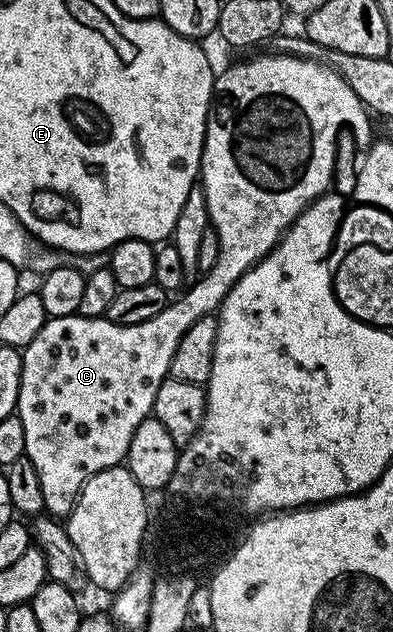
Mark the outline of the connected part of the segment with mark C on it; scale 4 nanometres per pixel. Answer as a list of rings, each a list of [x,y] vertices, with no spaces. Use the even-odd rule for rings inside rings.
[[[272,53],[273,55],[261,55],[258,59],[249,59],[246,63],[239,63],[235,67],[229,67],[225,72],[218,74],[213,81],[213,101],[209,108],[209,120],[205,126],[205,144],[201,154],[201,169],[199,172],[199,186],[205,193],[205,208],[209,214],[209,225],[213,227],[218,235],[218,257],[214,261],[213,267],[208,268],[205,276],[194,285],[190,286],[184,293],[178,294],[177,299],[164,307],[158,315],[151,317],[142,323],[127,325],[124,327],[121,323],[112,323],[108,317],[90,317],[80,313],[68,315],[67,317],[46,318],[43,329],[23,348],[21,357],[21,385],[19,387],[19,397],[17,398],[17,418],[23,421],[23,437],[25,438],[24,458],[35,465],[35,473],[39,473],[39,485],[43,489],[43,501],[45,502],[45,511],[53,517],[65,517],[73,509],[75,496],[80,492],[82,485],[97,475],[100,471],[105,471],[109,467],[118,466],[129,454],[129,442],[135,433],[135,429],[145,419],[150,418],[153,402],[157,396],[157,391],[169,375],[169,366],[173,360],[175,349],[179,341],[199,321],[204,315],[213,315],[220,308],[221,302],[231,293],[231,289],[255,266],[264,255],[276,247],[285,230],[296,221],[297,216],[319,196],[326,194],[330,190],[329,182],[333,179],[333,166],[337,163],[337,134],[341,127],[350,127],[353,130],[353,139],[361,146],[361,149],[368,148],[371,143],[369,139],[369,119],[370,112],[365,110],[364,105],[355,97],[355,89],[339,77],[337,71],[329,67],[324,67],[322,63],[316,63],[310,59],[299,59],[294,55],[283,55]]]

